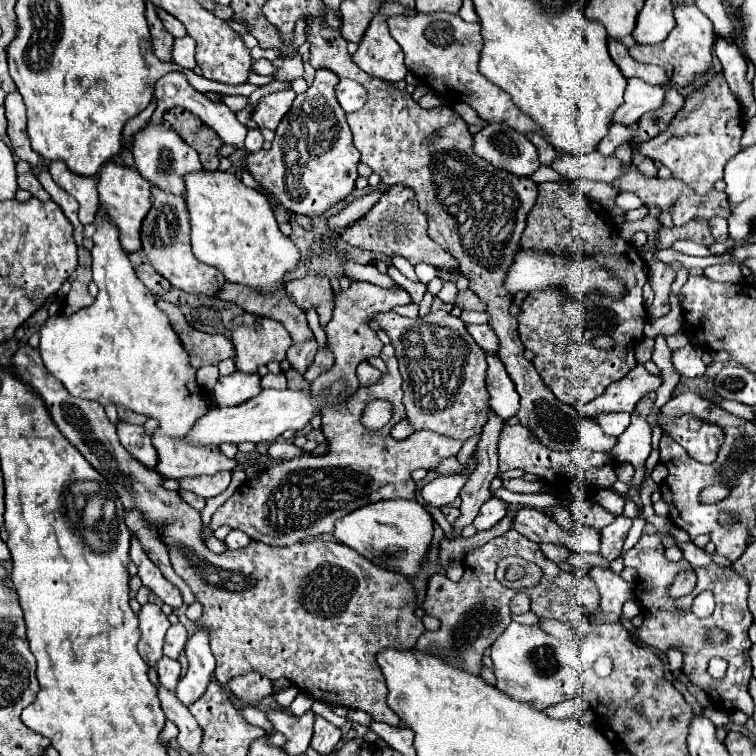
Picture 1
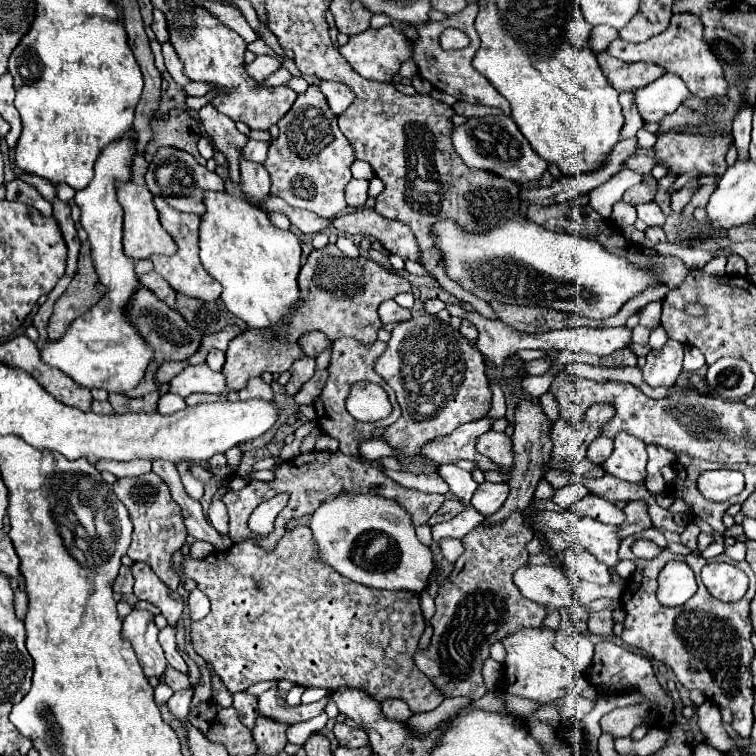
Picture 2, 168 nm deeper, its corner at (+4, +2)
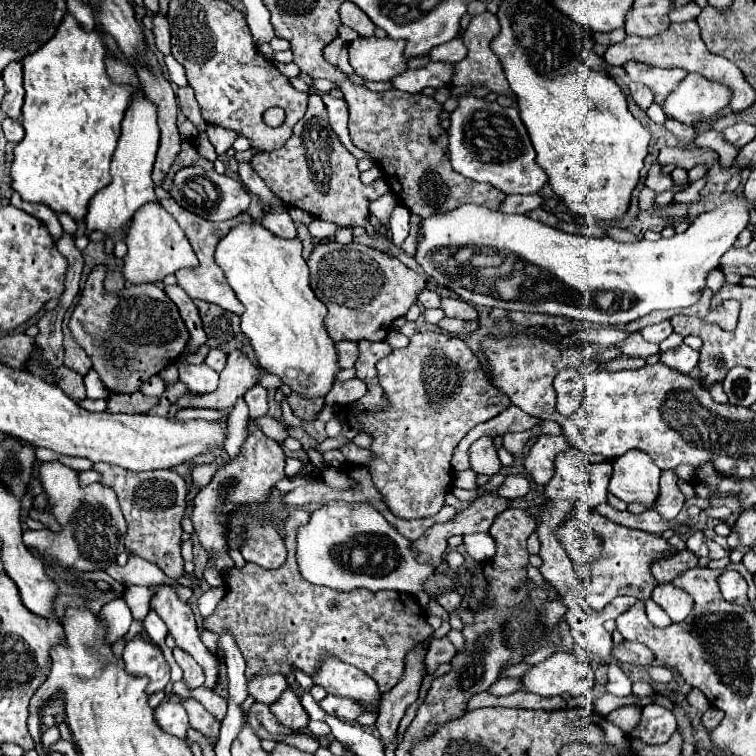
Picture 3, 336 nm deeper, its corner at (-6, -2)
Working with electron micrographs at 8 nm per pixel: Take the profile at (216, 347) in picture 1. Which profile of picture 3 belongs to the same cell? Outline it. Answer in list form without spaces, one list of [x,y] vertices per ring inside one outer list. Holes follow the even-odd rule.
[[[104,266],[92,268],[68,326],[74,334],[74,340],[90,356],[92,368],[100,374],[100,380],[110,392],[138,392],[138,386],[144,380],[158,374],[162,368],[182,356],[188,332],[182,324],[176,304],[166,296],[162,288],[154,284],[128,284],[118,294],[112,294],[104,288],[104,276]],[[104,342],[108,342],[116,354],[126,356],[124,368],[114,366],[114,356],[104,346]]]

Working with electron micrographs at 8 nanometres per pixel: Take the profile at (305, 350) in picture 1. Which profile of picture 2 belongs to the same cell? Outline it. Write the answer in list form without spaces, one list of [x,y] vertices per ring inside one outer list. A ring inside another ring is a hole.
[[[302,356],[302,358],[294,360],[294,364],[290,366],[290,374],[292,374],[292,378],[290,378],[290,382],[286,384],[286,392],[288,392],[290,396],[294,396],[294,394],[300,390],[300,386],[302,386],[306,380],[312,378],[314,370],[316,370],[316,362],[314,362],[314,358]]]

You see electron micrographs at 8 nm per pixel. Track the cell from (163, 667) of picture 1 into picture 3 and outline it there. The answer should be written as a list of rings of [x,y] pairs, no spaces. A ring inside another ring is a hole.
[[[188,698],[184,702],[184,708],[190,716],[190,726],[198,730],[200,734],[204,734],[212,746],[216,746],[218,736],[220,736],[220,720],[216,720],[210,712],[206,712],[206,708],[200,702],[196,702],[194,698]]]

